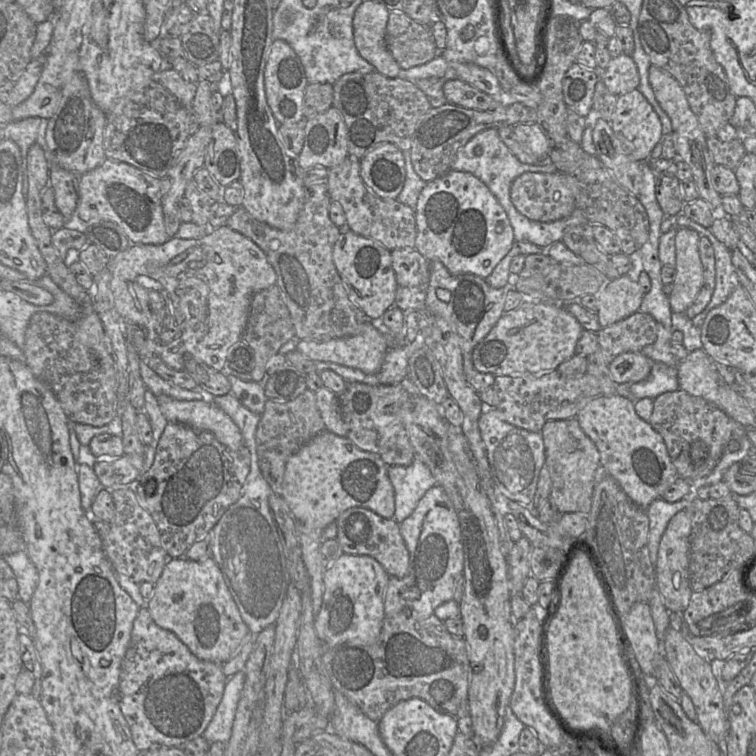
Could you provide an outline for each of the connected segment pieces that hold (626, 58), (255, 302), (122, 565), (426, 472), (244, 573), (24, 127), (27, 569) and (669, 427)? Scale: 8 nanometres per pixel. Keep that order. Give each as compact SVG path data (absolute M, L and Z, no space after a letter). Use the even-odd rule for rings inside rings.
M625 54L611 59L608 66L600 71L598 77L603 81L608 91L616 96L638 90L640 83L636 63L631 56Z
M277 286L255 293L251 298L247 324L241 340L246 342L254 351L255 367L250 372L249 381L261 382L267 375L266 364L268 360L279 354L280 348L295 337L295 328L290 312L283 301Z
M134 487L110 490L115 505L115 517L107 536L102 540L103 551L116 574L128 577L136 584L155 584L167 563L159 530L151 517L138 503Z
M418 457L409 466L389 466L388 477L395 493L393 519L398 523L410 516L427 490L437 484L427 465Z
M231 392L212 398L212 402L239 428L251 462L238 500L225 511L209 533L210 558L219 567L244 623L257 635L278 619L292 580L288 573L285 547L269 508L269 497L273 491L264 479L258 462L256 430L260 416L242 405Z
M31 117L11 122L3 130L6 139L15 142L19 146L21 154L25 159L32 145L37 143L41 147L43 146L47 124L48 119Z
M25 551L1 557L11 567L15 575L18 585L18 599L29 604L38 582L36 567Z
M682 390L663 393L653 400L653 412L649 423L662 436L679 478L689 482L703 480L713 471L723 454L724 447L732 439L731 418L706 400Z

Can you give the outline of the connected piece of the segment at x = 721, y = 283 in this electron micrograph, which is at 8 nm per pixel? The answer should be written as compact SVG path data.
M686 216L677 217L677 224L680 227L690 228L706 237L713 246L715 256L716 282L712 298L706 308L692 318L692 323L696 327L700 327L707 314L714 308L723 304L731 293L739 286L739 278L732 264L732 252L722 242L720 242L708 228L692 221Z

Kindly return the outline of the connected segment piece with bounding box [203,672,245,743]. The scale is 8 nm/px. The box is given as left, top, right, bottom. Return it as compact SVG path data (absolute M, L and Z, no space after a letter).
M238 672L232 677L228 677L222 699L203 733L208 743L227 742L229 740L244 680L243 672Z

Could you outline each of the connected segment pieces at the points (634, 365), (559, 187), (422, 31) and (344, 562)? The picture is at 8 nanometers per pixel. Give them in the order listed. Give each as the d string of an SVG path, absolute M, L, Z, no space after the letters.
M641 352L618 355L609 365L611 379L617 384L631 384L645 380L654 362Z
M525 172L517 177L510 188L510 199L525 217L537 222L552 222L568 217L576 208L567 177L561 172Z
M390 12L386 46L402 70L426 64L439 53L430 26L418 23L405 12Z
M343 553L323 574L324 593L320 611L315 616L315 631L326 648L338 645L371 645L382 630L386 617L384 596L390 576L383 566L373 557Z

